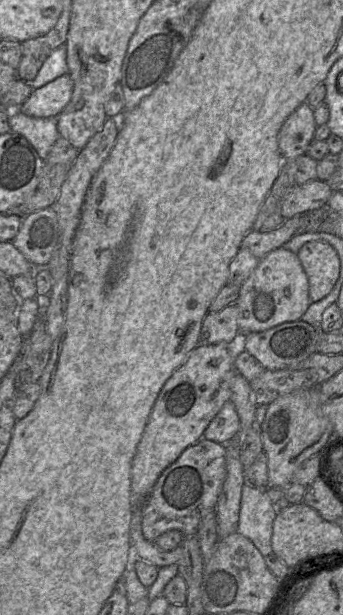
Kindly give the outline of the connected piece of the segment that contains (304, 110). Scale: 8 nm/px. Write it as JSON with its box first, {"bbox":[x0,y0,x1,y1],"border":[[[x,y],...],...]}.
{"bbox":[278,102,316,161],"border":[[[307,102],[301,104],[284,121],[278,134],[279,150],[284,161],[306,154],[316,128],[314,109]]]}

